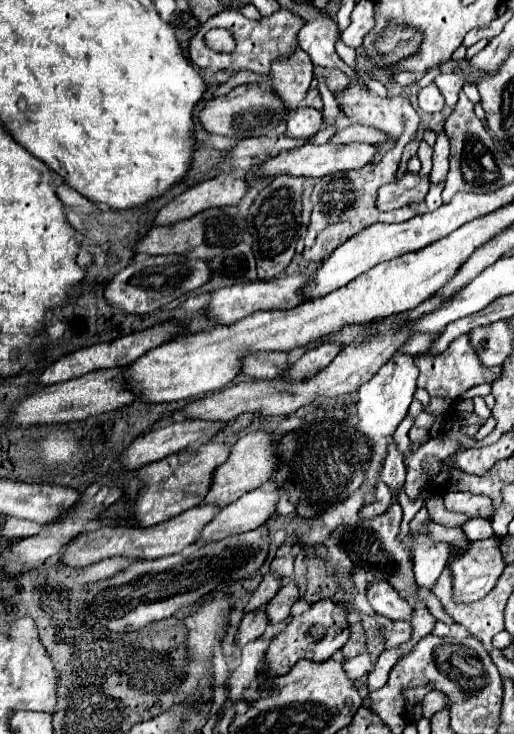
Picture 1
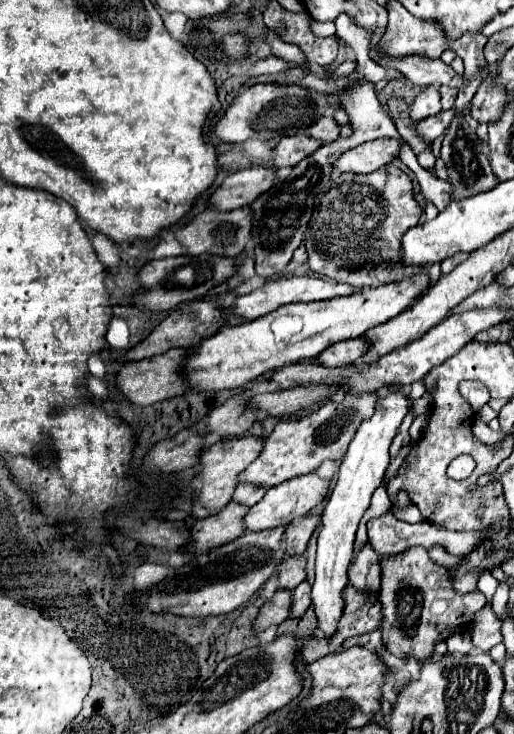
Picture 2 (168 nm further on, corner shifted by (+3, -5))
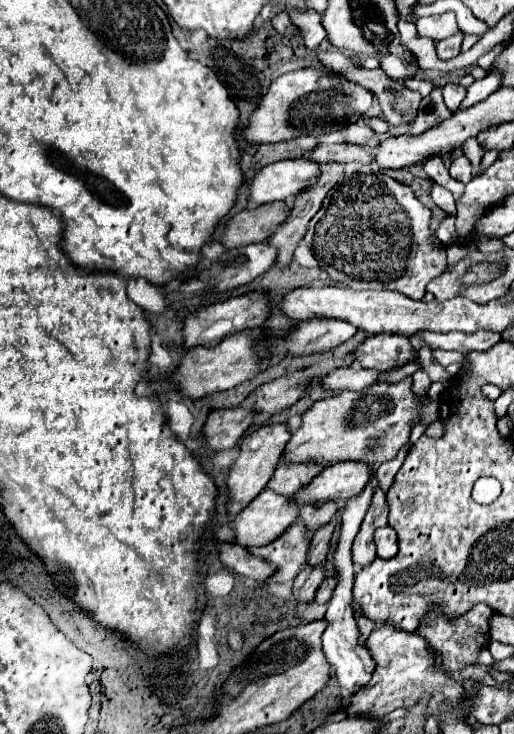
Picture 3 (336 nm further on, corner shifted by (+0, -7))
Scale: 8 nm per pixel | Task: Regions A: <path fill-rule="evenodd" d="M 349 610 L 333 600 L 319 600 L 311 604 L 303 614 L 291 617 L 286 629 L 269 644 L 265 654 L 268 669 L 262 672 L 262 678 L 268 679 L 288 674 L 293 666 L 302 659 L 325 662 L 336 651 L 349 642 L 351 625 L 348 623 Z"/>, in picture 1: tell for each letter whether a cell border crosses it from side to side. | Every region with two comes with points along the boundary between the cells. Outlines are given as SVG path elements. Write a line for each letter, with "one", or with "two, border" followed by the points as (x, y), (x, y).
A: one

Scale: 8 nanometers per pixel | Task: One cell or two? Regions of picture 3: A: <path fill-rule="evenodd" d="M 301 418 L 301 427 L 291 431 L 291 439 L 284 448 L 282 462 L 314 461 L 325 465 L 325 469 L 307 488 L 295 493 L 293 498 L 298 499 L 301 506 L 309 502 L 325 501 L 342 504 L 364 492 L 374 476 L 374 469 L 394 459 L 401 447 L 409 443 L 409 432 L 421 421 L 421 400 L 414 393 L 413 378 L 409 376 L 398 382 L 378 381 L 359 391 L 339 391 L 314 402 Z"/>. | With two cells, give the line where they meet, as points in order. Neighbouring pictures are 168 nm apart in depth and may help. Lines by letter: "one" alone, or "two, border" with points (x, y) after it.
A: two, border (325, 466), (341, 460), (360, 460), (374, 468)

